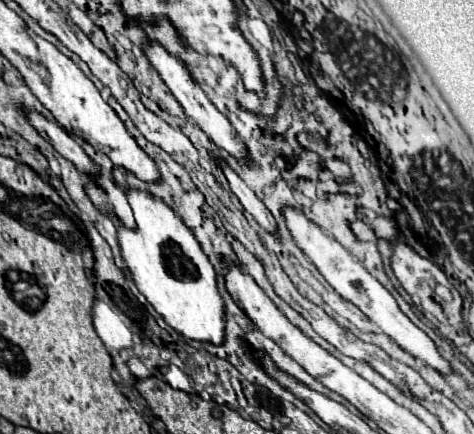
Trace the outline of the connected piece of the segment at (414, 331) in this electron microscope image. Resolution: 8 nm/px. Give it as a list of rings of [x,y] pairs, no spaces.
[[[292,206],[284,208],[284,218],[286,218],[286,226],[288,226],[288,230],[290,230],[290,234],[292,234],[294,242],[296,242],[296,246],[312,260],[312,264],[320,270],[320,274],[326,278],[326,282],[328,282],[344,300],[356,304],[374,324],[378,324],[378,328],[380,328],[384,334],[388,334],[400,348],[404,348],[406,352],[410,352],[414,358],[420,358],[424,364],[428,364],[428,366],[432,366],[432,368],[444,372],[446,376],[452,374],[452,368],[450,368],[448,362],[438,354],[434,342],[432,342],[420,328],[416,328],[416,326],[408,320],[408,316],[398,308],[394,296],[392,296],[374,276],[370,276],[368,270],[366,270],[362,264],[358,264],[342,244],[338,244],[332,236],[328,236],[324,230],[320,230],[312,220],[308,220],[300,210],[296,210],[296,208],[292,208]]]

